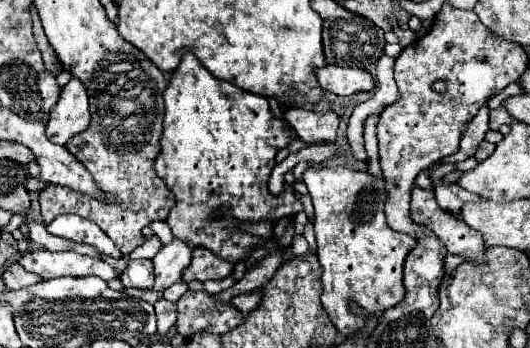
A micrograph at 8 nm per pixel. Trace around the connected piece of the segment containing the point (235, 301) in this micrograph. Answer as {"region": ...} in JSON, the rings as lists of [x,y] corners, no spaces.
{"region":[[[255,289],[251,293],[241,293],[241,295],[237,295],[237,297],[231,299],[231,305],[237,307],[243,313],[243,319],[249,317],[249,313],[253,309],[257,309],[259,303],[261,303],[261,289]]]}

